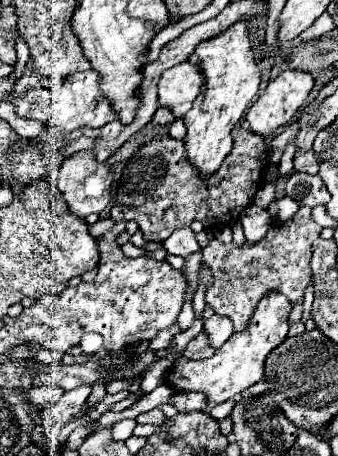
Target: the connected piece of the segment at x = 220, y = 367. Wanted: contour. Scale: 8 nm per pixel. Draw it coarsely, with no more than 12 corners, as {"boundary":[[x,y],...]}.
{"boundary":[[269,293],[213,357],[173,363],[167,385],[223,403],[263,379],[289,331],[291,301]]}

